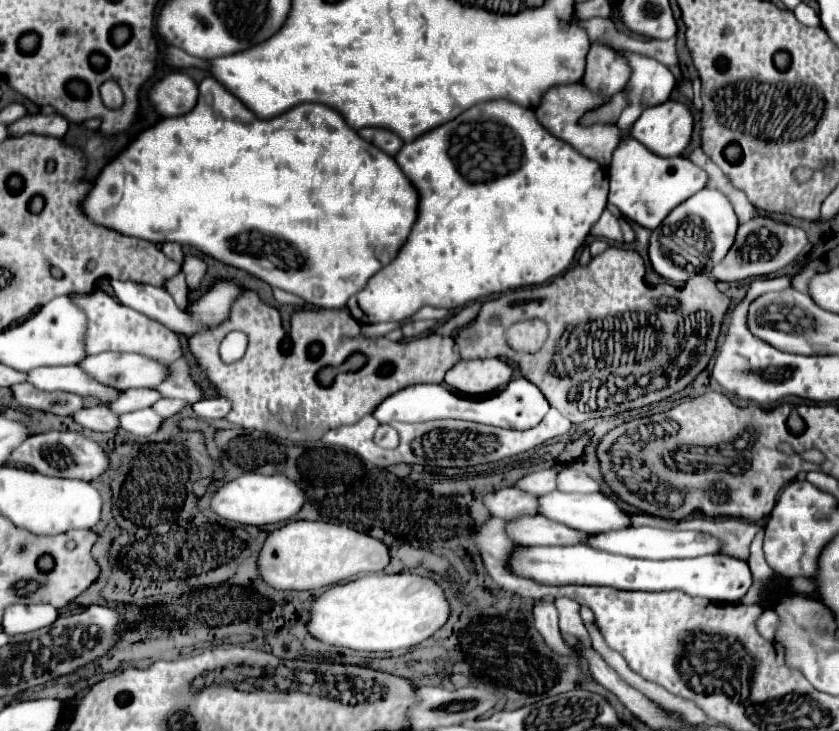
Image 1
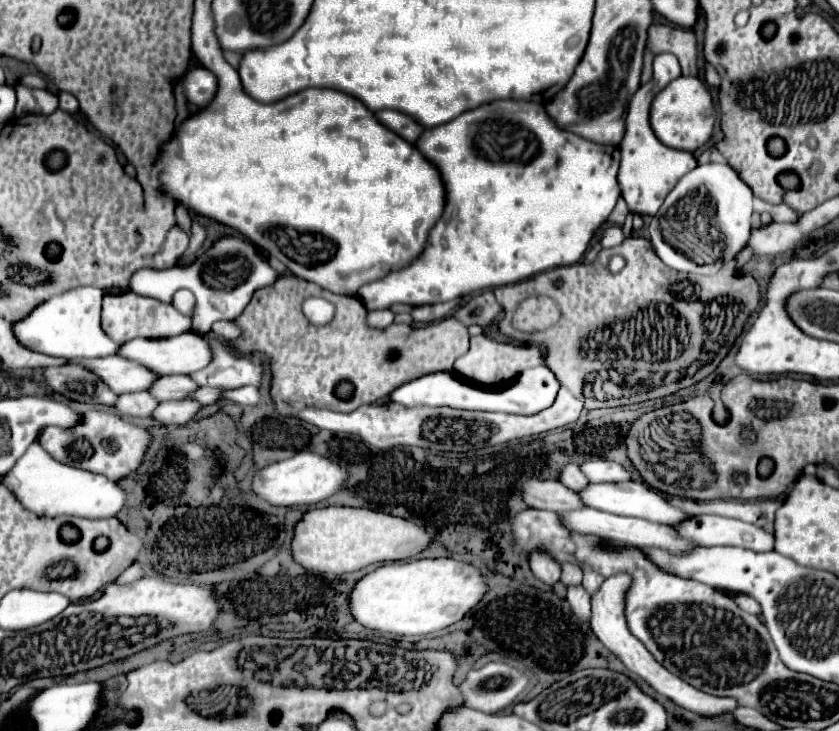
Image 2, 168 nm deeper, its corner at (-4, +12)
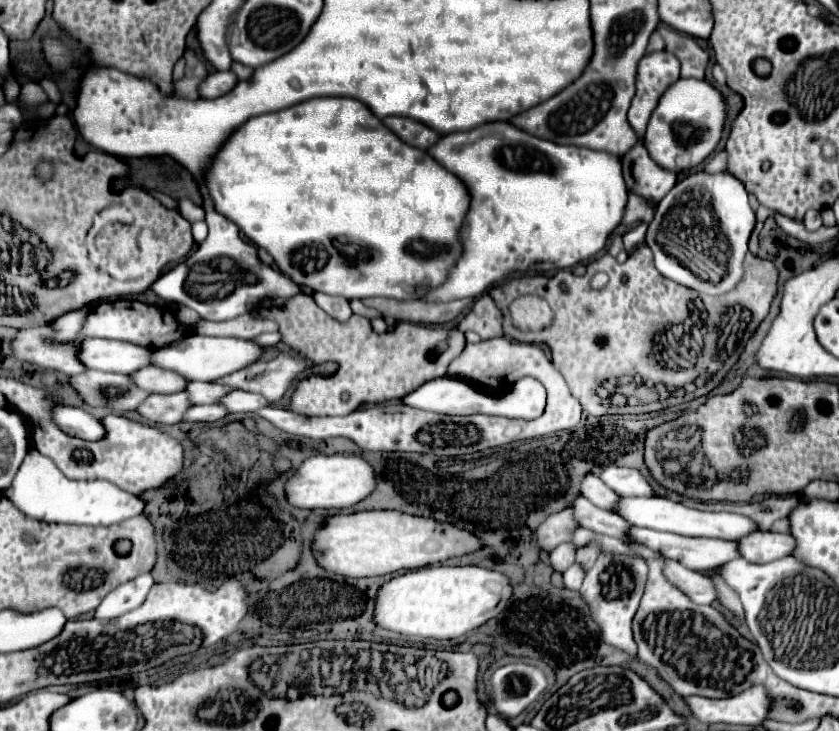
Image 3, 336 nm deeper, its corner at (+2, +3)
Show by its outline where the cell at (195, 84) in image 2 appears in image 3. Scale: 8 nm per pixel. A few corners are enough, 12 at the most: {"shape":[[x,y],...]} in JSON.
{"shape":[[232,71],[210,73],[198,87],[202,99],[226,95],[236,85]]}

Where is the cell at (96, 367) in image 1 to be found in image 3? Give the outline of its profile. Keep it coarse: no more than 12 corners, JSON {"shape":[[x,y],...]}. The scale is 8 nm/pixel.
{"shape":[[184,335],[154,365],[216,381],[262,353],[236,337]]}

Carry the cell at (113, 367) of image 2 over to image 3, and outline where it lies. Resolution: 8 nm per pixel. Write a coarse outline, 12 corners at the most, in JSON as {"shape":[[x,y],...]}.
{"shape":[[152,367],[128,377],[146,393],[178,393],[178,373]]}

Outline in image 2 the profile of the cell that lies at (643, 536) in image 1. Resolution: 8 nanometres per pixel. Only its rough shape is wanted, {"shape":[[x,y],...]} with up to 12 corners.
{"shape":[[694,516],[674,528],[698,546],[774,550],[772,532]]}

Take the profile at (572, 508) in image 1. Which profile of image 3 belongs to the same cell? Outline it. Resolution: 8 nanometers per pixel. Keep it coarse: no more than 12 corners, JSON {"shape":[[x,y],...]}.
{"shape":[[624,497],[630,525],[686,537],[738,539],[756,531],[736,513],[688,509],[664,497]]}

